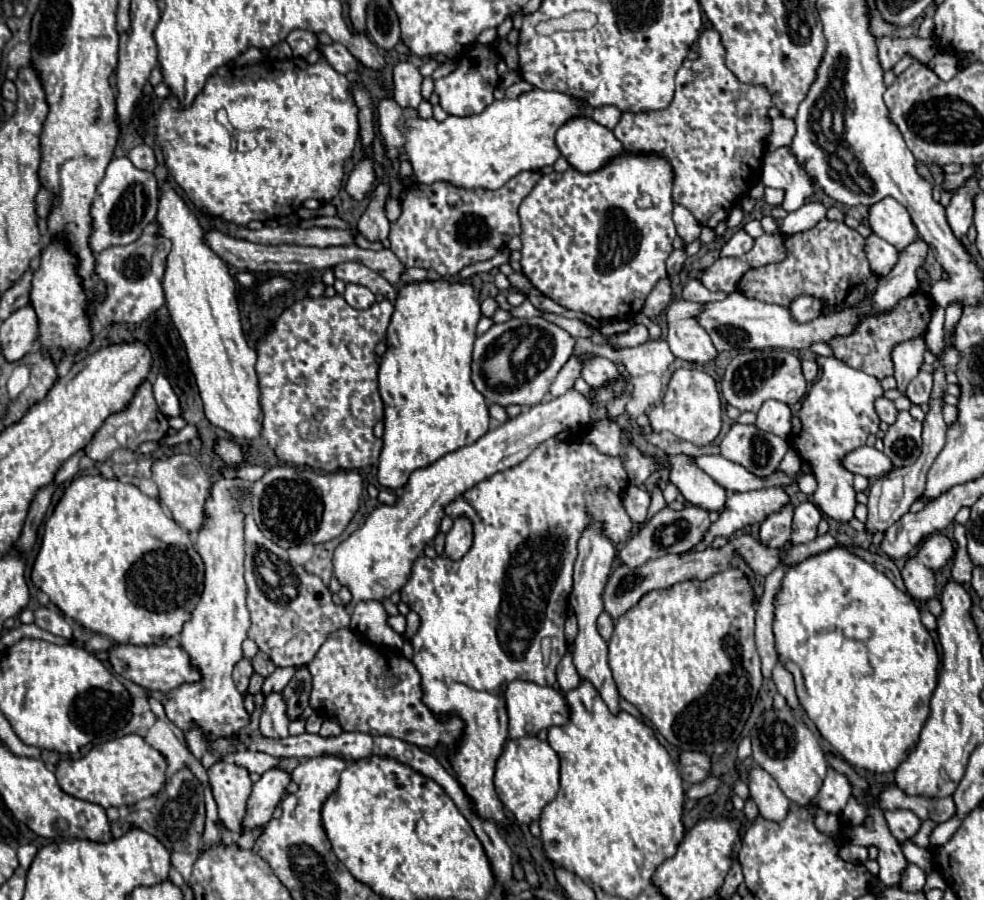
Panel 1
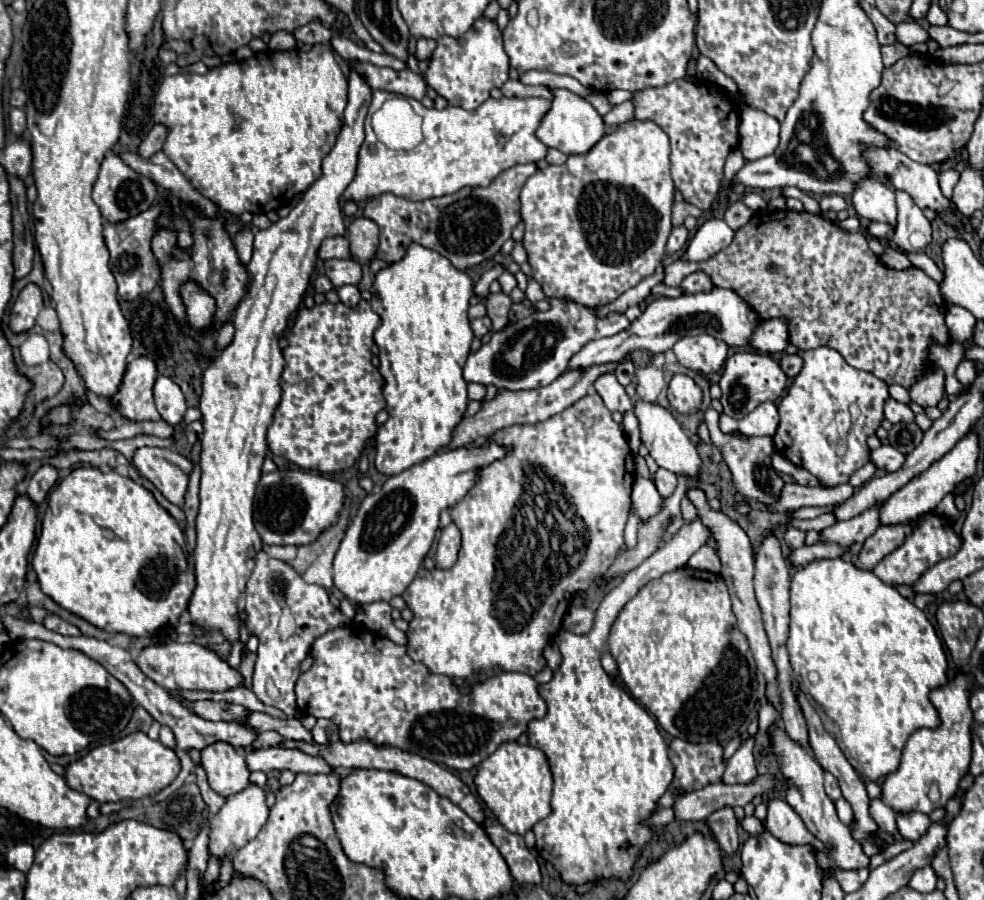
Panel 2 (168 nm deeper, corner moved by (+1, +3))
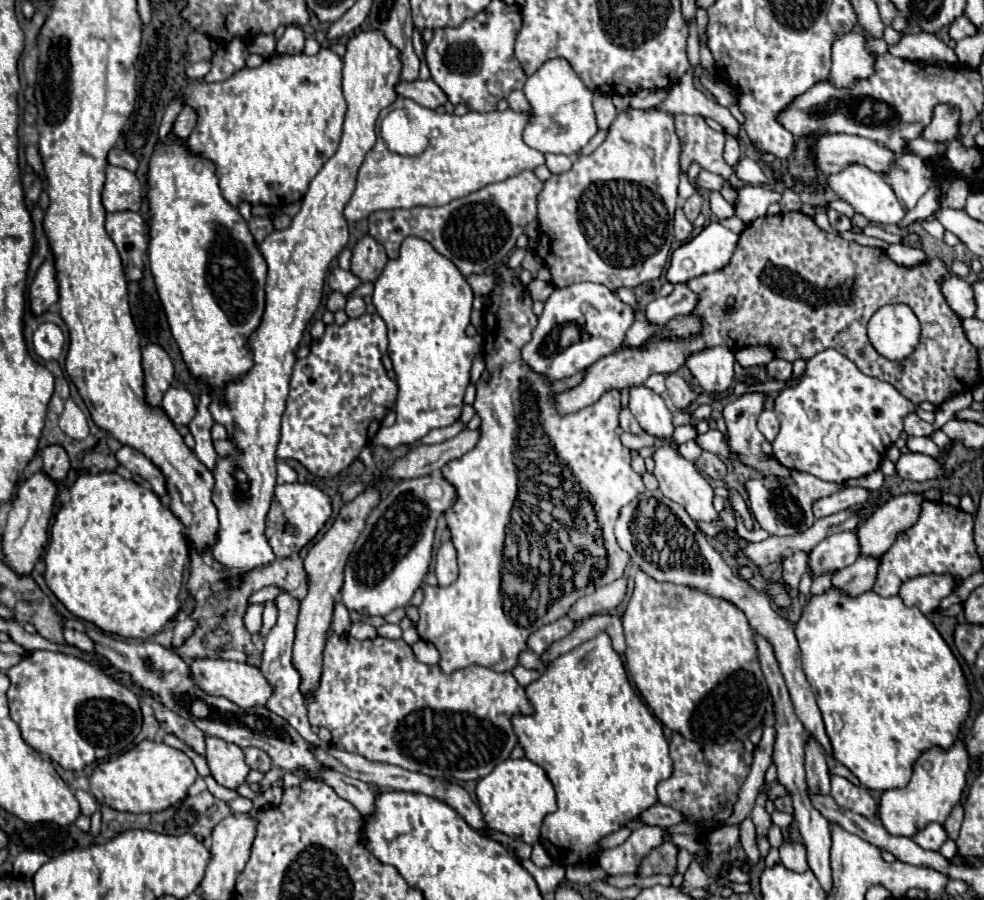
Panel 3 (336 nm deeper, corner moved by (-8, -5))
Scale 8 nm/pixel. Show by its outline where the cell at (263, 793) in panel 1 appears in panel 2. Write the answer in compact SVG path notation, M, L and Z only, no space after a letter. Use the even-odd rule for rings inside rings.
M251 784L245 790L237 792L237 796L229 796L221 806L221 810L209 818L209 856L219 858L221 864L225 860L233 860L239 848L243 848L249 840L253 840L259 834L267 816L269 816L269 808L265 804L263 788Z

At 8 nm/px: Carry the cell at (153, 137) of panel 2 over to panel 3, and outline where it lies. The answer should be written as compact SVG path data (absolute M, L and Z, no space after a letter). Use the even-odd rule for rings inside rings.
M184 106L182 112L178 114L174 126L172 126L172 134L176 136L178 142L186 142L186 138L190 136L194 124L196 124L196 112L190 106Z

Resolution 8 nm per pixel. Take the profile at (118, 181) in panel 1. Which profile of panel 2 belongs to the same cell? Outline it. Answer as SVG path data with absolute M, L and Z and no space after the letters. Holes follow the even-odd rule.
M117 154L105 156L101 170L99 170L99 176L97 176L97 182L93 184L93 202L99 206L105 220L109 220L113 224L123 222L129 216L135 216L139 212L151 208L155 196L157 196L157 190L155 190L153 180L131 170Z

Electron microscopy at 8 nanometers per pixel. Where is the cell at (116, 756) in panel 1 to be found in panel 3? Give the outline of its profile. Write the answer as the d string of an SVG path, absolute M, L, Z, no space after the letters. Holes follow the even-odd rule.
M142 740L126 754L100 762L90 774L88 782L90 782L90 794L100 804L120 812L142 814L142 812L160 812L180 802L186 796L188 788L194 784L196 776L198 772L192 760L184 752L164 742L156 744L152 740Z

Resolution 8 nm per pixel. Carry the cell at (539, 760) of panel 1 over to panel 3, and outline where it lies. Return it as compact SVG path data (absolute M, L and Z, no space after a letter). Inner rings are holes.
M510 758L500 762L488 776L478 780L476 798L480 802L484 820L492 830L504 832L506 836L522 840L526 844L536 844L540 840L540 826L544 816L558 810L556 792L550 778L542 766L530 762L528 758Z

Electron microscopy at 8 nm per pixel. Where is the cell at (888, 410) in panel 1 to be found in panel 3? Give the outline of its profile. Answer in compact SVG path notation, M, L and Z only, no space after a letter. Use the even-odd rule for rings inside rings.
M908 414L904 418L904 432L908 436L930 436L934 432L934 426L920 420L916 414Z

